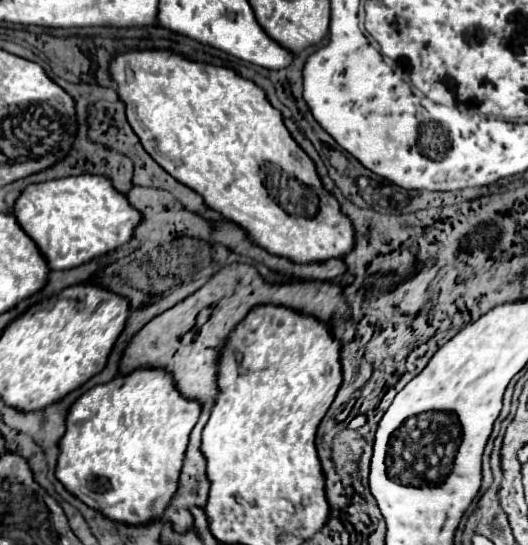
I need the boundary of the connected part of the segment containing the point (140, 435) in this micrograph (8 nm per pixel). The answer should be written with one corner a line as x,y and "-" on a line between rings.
132,370
130,374
122,376
118,374
114,380
110,380
108,384
104,386
94,386
90,392
86,392
84,396
80,396
72,406
70,406
70,414
66,416
66,434
60,438
60,456
58,456
58,468
56,468
56,478
64,484
64,488
74,494
78,500
82,500
86,506
94,508
94,510
100,510
106,518
110,520
118,520
118,522
124,522
124,524
146,524
150,520
156,520
162,516
164,508
168,506
170,498
174,496
176,492
176,486
178,486
178,476
180,476
180,468
182,468
182,460
184,460
184,452
186,452
186,444
188,444
188,434
192,432
194,424
198,422
198,416
200,416
200,404
194,402
194,400
188,400
184,398
170,374
166,374
166,370

